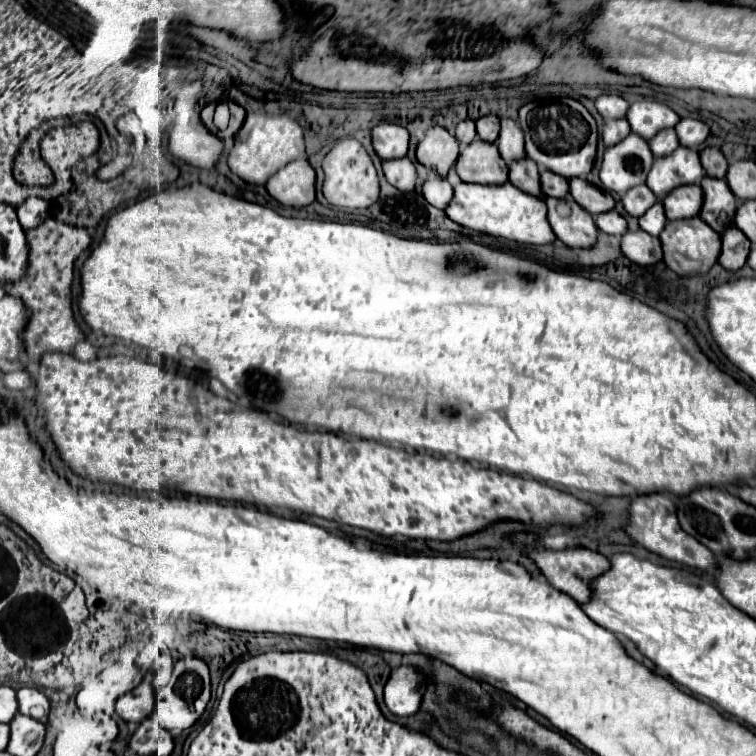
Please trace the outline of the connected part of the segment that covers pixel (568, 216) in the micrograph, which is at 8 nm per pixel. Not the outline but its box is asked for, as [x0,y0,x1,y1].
[547,196,599,248]

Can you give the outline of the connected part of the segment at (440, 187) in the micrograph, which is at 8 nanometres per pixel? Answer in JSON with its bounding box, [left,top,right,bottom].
[423,174,453,210]

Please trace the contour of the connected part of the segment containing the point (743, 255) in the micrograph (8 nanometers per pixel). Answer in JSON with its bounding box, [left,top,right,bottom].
[719,228,751,272]

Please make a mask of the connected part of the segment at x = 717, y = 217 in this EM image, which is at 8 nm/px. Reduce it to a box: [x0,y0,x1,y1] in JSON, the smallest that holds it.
[699,178,737,232]

